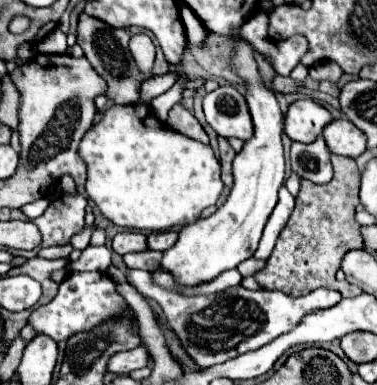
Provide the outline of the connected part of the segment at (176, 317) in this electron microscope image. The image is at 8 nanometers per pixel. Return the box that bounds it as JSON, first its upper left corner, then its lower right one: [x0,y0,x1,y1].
[128,270,342,368]

